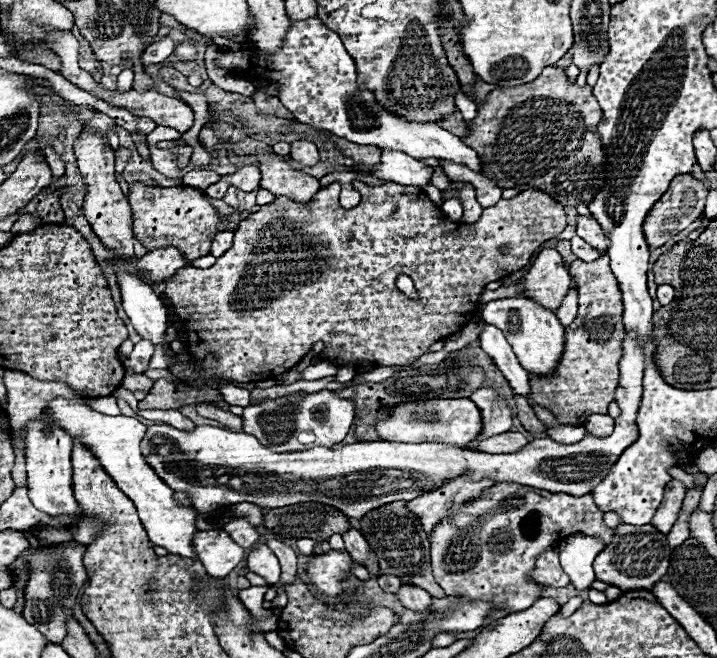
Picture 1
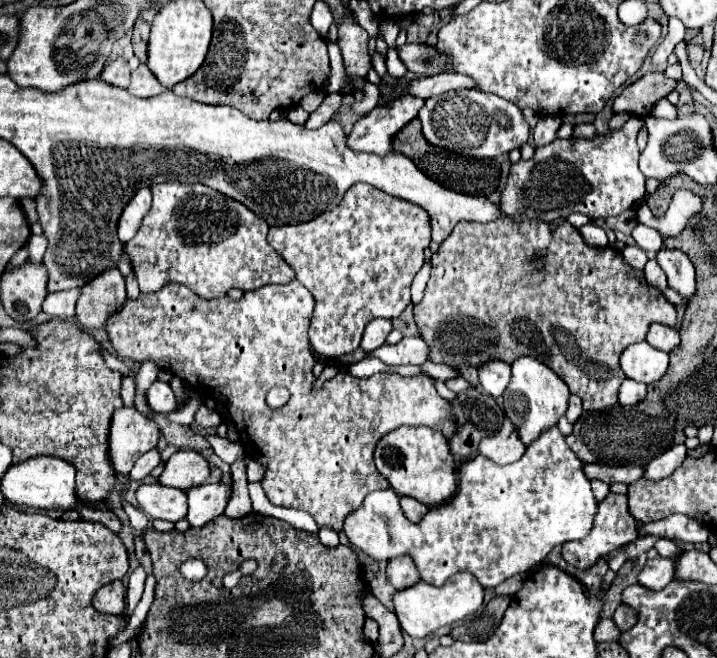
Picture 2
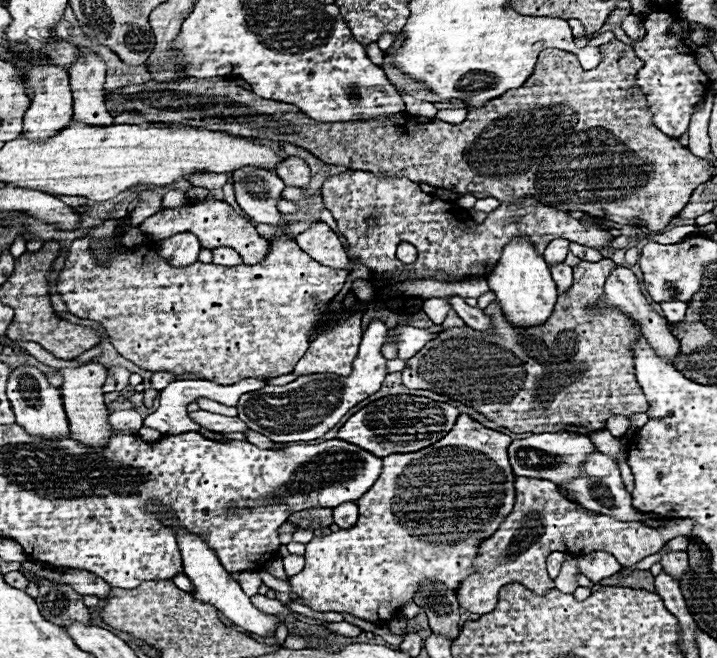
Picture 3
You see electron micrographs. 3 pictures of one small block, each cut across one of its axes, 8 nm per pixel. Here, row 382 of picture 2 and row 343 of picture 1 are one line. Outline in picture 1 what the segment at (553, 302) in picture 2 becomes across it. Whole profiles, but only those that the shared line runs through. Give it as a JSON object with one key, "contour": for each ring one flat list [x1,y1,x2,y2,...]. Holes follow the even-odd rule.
{"contour":[[600,256,594,262,574,260,570,274,576,276,580,308,576,320,566,328,566,348,562,360,552,376,530,374,532,394,530,398,558,416,566,424,584,424,590,414,606,414,610,402,614,402,614,390,618,386,618,360,622,356,624,324,622,324,622,292,620,284,610,270,610,258]]}

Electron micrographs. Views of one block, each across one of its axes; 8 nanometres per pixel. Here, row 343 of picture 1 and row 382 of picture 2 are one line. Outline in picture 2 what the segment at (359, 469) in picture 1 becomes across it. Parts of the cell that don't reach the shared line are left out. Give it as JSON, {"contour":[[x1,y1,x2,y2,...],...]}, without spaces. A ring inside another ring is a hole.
{"contour":[[624,380,620,386,620,404,622,406,634,406,646,396,646,384,634,382,634,380]]}

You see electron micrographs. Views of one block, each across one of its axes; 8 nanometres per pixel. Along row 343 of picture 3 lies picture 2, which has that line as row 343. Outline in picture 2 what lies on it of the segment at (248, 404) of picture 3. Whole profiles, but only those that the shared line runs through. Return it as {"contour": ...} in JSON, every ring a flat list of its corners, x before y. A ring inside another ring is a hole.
{"contour":[[376,318,368,324,368,328,364,330,364,336,362,336,362,350,366,350,368,354,378,350,384,342,386,342,386,336,390,334,392,330,392,322,386,320,386,318]]}

